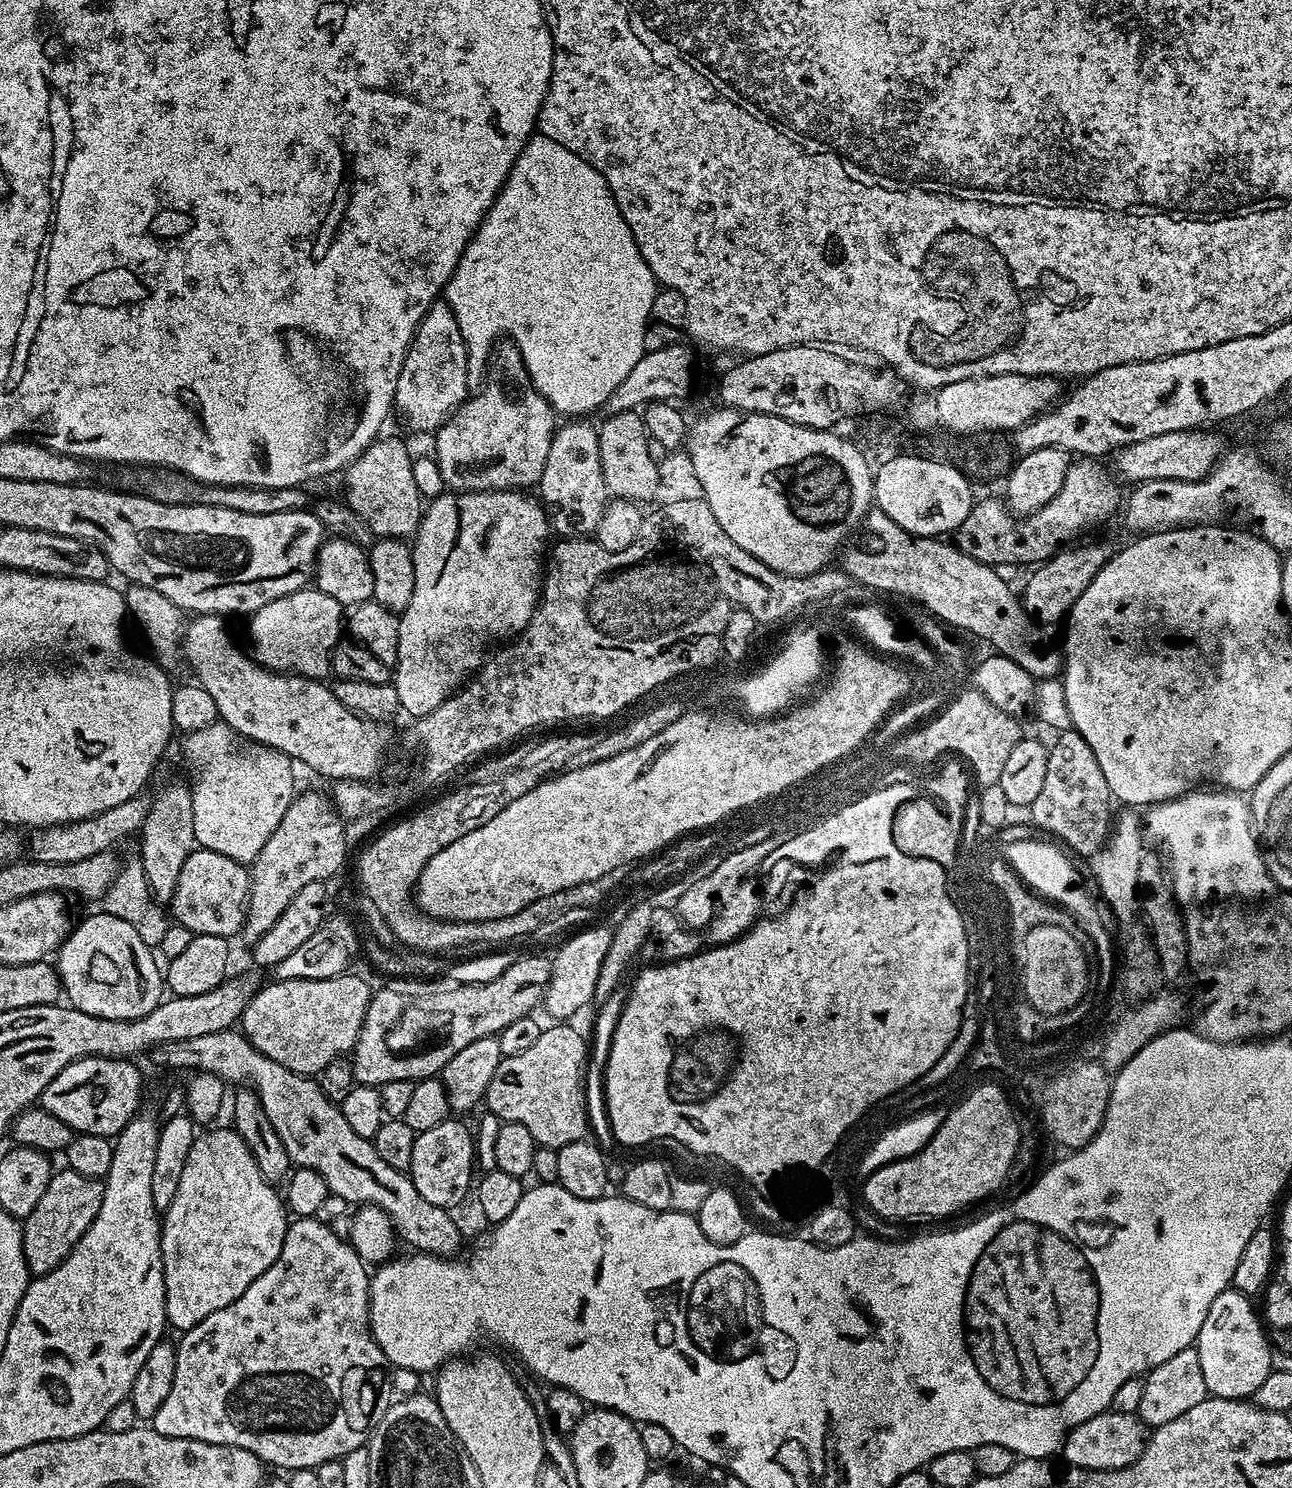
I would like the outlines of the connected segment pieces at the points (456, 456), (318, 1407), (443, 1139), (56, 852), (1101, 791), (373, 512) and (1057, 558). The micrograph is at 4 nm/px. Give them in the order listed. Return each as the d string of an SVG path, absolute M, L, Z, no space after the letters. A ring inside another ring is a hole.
M505 344L505 348L497 347L491 353L484 389L473 391L434 433L434 459L451 491L528 490L531 484L532 487L539 485L544 473L552 433L558 427L558 414L532 384L515 344ZM475 464L488 465L473 476L452 476L456 468L472 468Z
M296 1218L286 1230L286 1238L282 1242L282 1254L230 1306L222 1306L222 1310L214 1310L198 1326L187 1329L184 1336L176 1344L176 1361L174 1362L174 1386L170 1386L170 1394L166 1394L166 1402L158 1406L158 1410L150 1418L150 1426L158 1434L166 1434L166 1438L190 1438L198 1442L221 1444L227 1448L250 1450L265 1465L273 1464L276 1468L291 1470L294 1468L317 1468L322 1462L339 1460L350 1450L365 1447L374 1425L386 1414L394 1396L387 1392L388 1376L384 1373L386 1361L378 1342L372 1337L368 1327L368 1282L369 1269L360 1255L355 1252L351 1243L342 1238L332 1228L327 1228L320 1218Z
M449 1118L443 1120L438 1126L419 1133L414 1142L414 1154L410 1175L418 1193L435 1206L455 1209L455 1204L464 1200L464 1195L469 1195L474 1184L474 1136L463 1124L463 1119Z
M145 795L127 799L120 806L114 806L104 810L98 815L92 815L88 819L75 820L72 823L53 824L48 828L37 831L38 840L34 844L36 860L45 861L47 864L65 864L66 862L78 862L84 858L93 857L94 854L109 851L121 837L132 837L139 833L148 813L149 799Z
M1064 730L1057 736L1060 737L1051 741L1048 749L1042 790L1038 790L1038 796L1030 806L1032 820L1044 831L1041 833L1055 838L1065 849L1073 848L1078 855L1092 858L1105 846L1109 837L1114 820L1114 797L1086 738L1075 730Z
M382 436L344 470L344 502L364 520L375 537L404 540L413 537L420 525L424 502L415 485L412 461L412 454L400 439Z
M1108 540L1102 541L1101 544L1080 544L1077 548L1072 547L1074 546L1061 547L1050 559L1044 563L1037 563L1029 571L1033 572L1029 574L1028 581L1024 584L1024 592L1022 591L1024 609L1045 626L1053 626L1052 624L1056 623L1059 625L1067 617L1069 610L1072 609L1072 604L1082 594L1082 590L1086 590L1086 586L1090 586L1090 582L1096 577L1098 570L1105 568L1118 551L1117 545L1112 545Z

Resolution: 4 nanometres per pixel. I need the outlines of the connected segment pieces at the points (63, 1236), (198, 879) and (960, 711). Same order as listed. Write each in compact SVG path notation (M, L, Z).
M71 1170L63 1171L52 1175L50 1186L46 1186L46 1194L42 1194L38 1206L34 1206L32 1213L22 1220L24 1257L33 1277L46 1275L68 1257L102 1206L103 1179L95 1180Z
M197 847L182 862L182 870L178 873L178 880L170 901L170 916L173 921L186 930L198 936L214 934L225 938L239 933L244 927L244 915L248 912L248 874L249 869L234 858L226 858L226 854L218 854L214 850Z
M967 691L957 700L949 699L934 716L900 736L900 752L912 762L933 762L945 754L955 754L970 769L977 785L998 784L1006 757L1022 738L1020 724L1016 721L1019 719L1011 712L1002 711L980 692Z

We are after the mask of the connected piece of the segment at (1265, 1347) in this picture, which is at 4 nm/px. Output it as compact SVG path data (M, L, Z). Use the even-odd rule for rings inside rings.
M1235 1290L1218 1294L1218 1298L1214 1298L1214 1306L1210 1306L1210 1314L1206 1314L1206 1322L1202 1322L1202 1330L1194 1345L1202 1362L1209 1393L1230 1402L1252 1397L1258 1386L1262 1386L1262 1382L1266 1382L1268 1375L1274 1371L1274 1348L1268 1345L1269 1333L1262 1323L1257 1305L1255 1308L1252 1304L1255 1303L1249 1297Z

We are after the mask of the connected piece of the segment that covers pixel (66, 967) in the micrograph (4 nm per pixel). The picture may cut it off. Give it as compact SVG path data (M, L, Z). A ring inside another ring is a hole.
M98 912L73 927L67 939L63 941L56 952L57 975L61 979L65 997L71 1007L80 1012L107 1020L137 1020L157 1008L166 990L163 971L158 968L157 957L153 949L142 942L138 930L125 922L105 912Z

